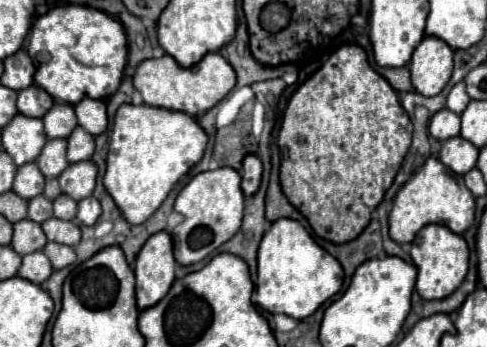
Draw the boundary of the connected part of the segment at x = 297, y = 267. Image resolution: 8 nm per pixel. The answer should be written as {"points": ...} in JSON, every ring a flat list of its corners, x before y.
{"points":[[277,219,259,245,259,269,255,303,269,313,285,313,293,319,313,315,343,285,343,267,313,241,310,229,295,219]]}

